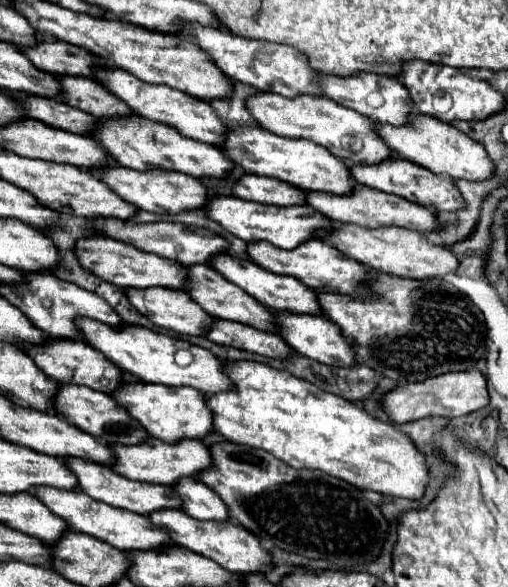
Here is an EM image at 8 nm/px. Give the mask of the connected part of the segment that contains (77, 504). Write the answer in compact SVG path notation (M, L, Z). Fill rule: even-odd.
M36 486L34 494L38 496L40 502L44 502L44 506L52 514L62 518L72 530L88 534L92 538L100 538L102 542L112 544L120 550L150 550L150 548L160 548L170 544L170 538L164 534L164 530L156 528L146 516L98 502L88 494L84 494L82 490L56 490L52 486Z

